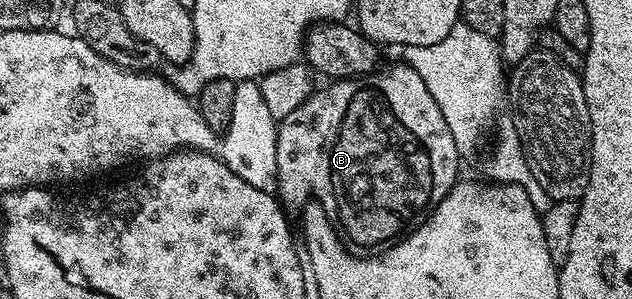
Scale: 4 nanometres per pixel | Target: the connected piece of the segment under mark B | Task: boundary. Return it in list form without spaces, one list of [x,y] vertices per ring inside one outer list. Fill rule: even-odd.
[[[408,63],[389,65],[386,69],[378,67],[372,73],[365,74],[364,77],[337,79],[329,83],[326,89],[320,89],[310,93],[307,100],[299,103],[299,107],[295,107],[295,111],[291,111],[291,115],[280,118],[277,127],[276,196],[285,207],[290,207],[289,205],[301,207],[310,198],[316,199],[325,208],[326,214],[335,219],[339,226],[341,239],[346,246],[355,251],[372,250],[373,253],[381,253],[385,249],[390,249],[392,245],[400,243],[404,237],[410,237],[429,217],[434,205],[439,204],[452,191],[453,186],[459,180],[457,168],[463,161],[463,154],[457,150],[455,138],[451,135],[451,127],[447,127],[447,119],[443,119],[443,111],[439,111],[439,103],[435,103],[431,91],[427,91],[427,83],[423,83],[423,79],[419,79],[417,72]]]

